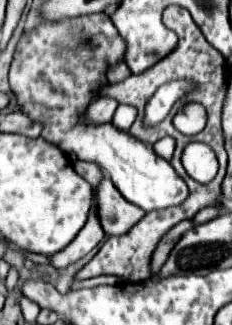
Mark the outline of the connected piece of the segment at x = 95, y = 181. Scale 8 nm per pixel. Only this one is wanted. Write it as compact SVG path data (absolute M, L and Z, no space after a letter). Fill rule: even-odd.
M75 161L73 167L75 167L75 171L93 187L93 191L97 191L97 187L99 187L99 183L101 183L101 179L103 179L101 169L99 169L95 163L89 163L89 161Z

